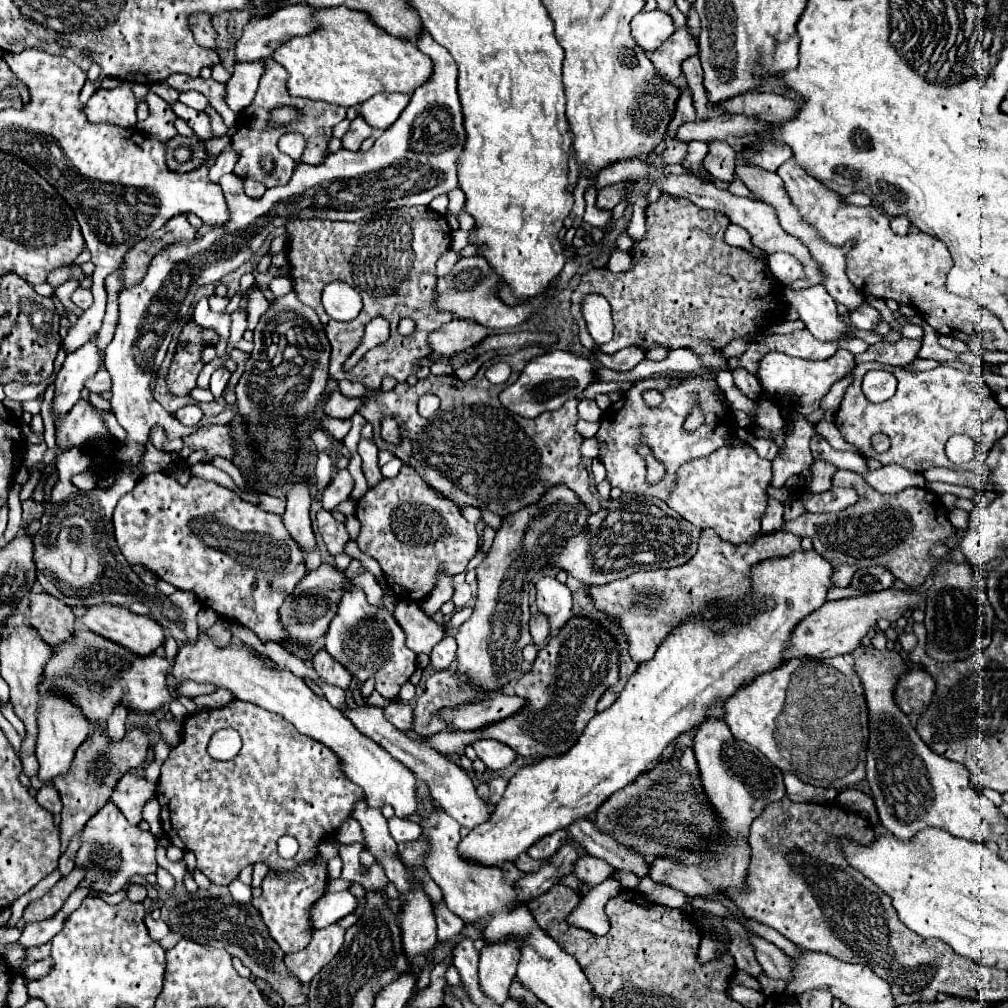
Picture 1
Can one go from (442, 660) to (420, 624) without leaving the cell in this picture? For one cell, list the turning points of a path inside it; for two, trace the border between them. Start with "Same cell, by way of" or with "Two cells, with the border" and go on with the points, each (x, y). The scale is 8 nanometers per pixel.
Two cells, with the border (429, 655), (433, 651), (433, 648), (438, 643), (441, 643), (441, 640), (443, 640), (443, 638), (446, 638), (447, 636)

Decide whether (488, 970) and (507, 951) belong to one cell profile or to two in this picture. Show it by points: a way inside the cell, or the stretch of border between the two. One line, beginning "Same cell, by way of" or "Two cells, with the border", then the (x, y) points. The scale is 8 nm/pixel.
Same cell, by way of (502, 965)

